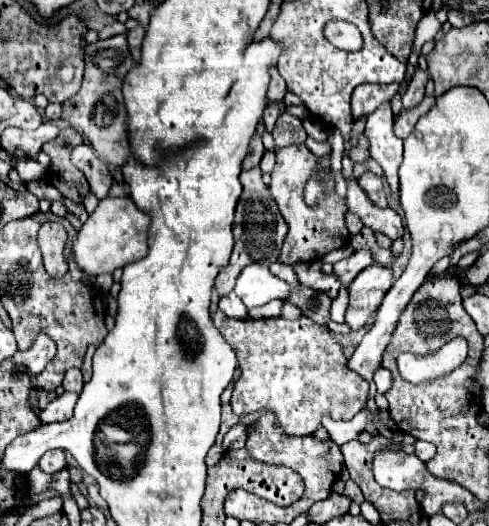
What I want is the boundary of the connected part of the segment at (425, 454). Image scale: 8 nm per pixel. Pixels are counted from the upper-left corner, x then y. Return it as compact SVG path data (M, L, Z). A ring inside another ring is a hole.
M416 440L414 443L414 453L420 460L426 462L426 460L430 460L436 454L436 447L432 443Z

